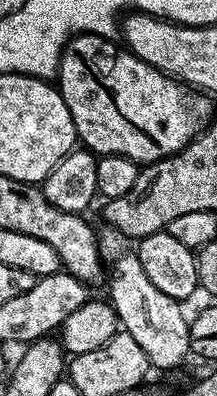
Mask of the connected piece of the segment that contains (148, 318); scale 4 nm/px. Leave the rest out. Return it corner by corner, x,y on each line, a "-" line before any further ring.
111,227
101,228
98,233
100,256
105,262
111,263
110,277
112,282
108,285
107,300
114,307
118,315
123,332
129,333
138,342
138,347
146,351
149,362
160,369
172,369
184,361
184,356
189,356
188,327
189,318
184,318
181,302
170,299
170,295
162,295
150,279
146,279
146,271
142,271
142,263
136,258
135,252
124,253
126,239
121,233

